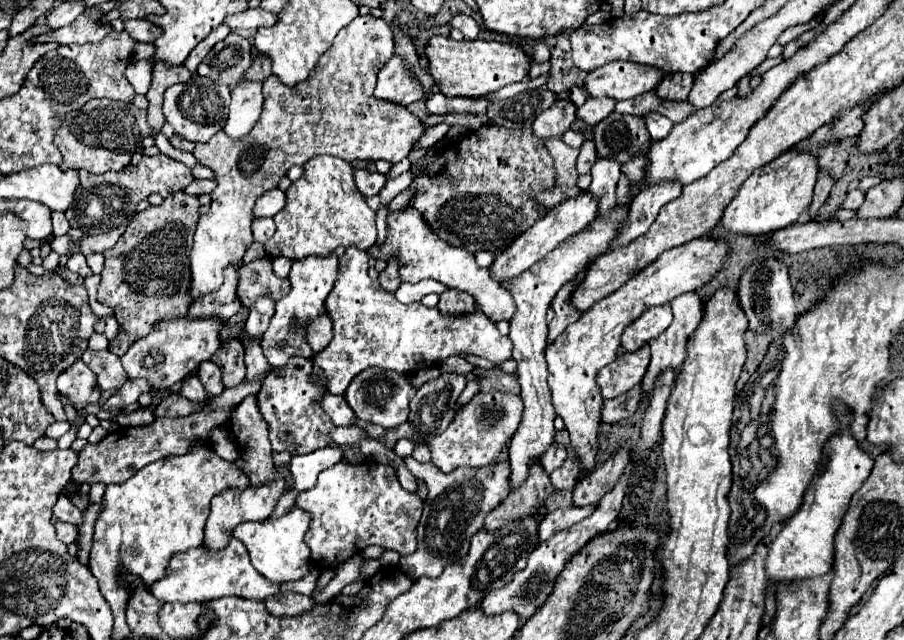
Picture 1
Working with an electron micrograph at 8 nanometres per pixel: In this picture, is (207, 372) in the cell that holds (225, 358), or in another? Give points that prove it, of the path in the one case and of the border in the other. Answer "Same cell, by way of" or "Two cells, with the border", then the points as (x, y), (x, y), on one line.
Two cells, with the border (210, 360), (214, 362), (214, 364), (217, 364), (217, 367), (220, 367), (220, 370), (222, 371), (221, 379), (225, 388)

